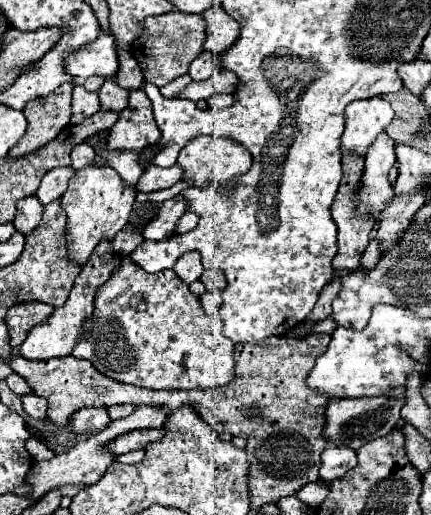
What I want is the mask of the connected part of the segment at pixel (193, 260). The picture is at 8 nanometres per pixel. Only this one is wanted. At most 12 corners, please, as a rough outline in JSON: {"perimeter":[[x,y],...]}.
{"perimeter":[[185,253],[175,273],[187,285],[203,273],[199,253]]}

